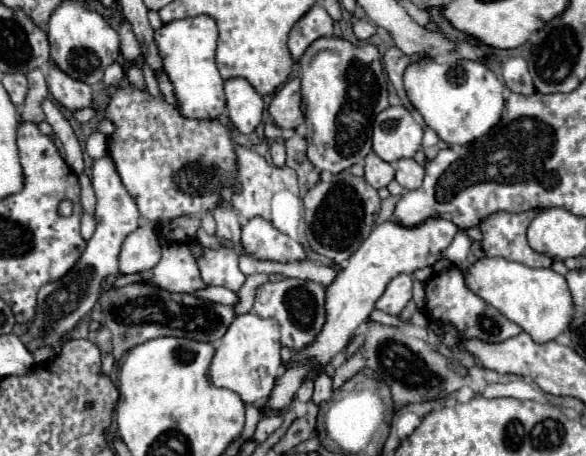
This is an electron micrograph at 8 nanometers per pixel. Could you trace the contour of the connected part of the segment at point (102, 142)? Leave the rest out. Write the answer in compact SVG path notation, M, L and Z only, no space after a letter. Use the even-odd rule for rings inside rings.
M93 132L93 134L87 138L85 150L87 150L87 154L89 154L93 160L101 158L101 156L107 152L107 136L105 136L105 134L99 134L99 132Z

